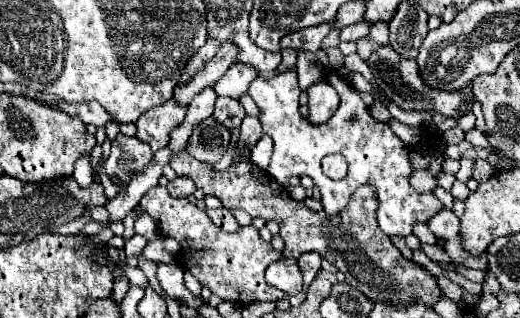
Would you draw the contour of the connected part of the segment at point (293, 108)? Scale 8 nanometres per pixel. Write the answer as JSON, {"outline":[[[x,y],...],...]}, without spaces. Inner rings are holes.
{"outline":[[[294,72],[276,74],[272,78],[258,76],[250,84],[250,96],[260,108],[260,122],[264,132],[274,140],[274,154],[268,166],[268,174],[276,178],[282,186],[288,186],[288,178],[292,174],[296,176],[310,176],[314,184],[320,188],[322,204],[326,214],[338,214],[346,208],[350,196],[358,186],[372,184],[380,192],[380,208],[378,208],[378,224],[388,236],[408,236],[412,234],[414,224],[428,222],[434,214],[444,210],[444,204],[432,194],[432,192],[416,192],[410,186],[410,174],[414,172],[410,164],[410,152],[404,146],[404,142],[392,132],[388,124],[376,122],[370,116],[368,106],[362,102],[360,94],[354,92],[350,82],[338,72],[328,72],[326,82],[338,92],[340,106],[332,120],[328,120],[322,126],[312,126],[308,120],[304,120],[298,112],[298,76]],[[356,116],[356,120],[352,120]],[[340,152],[348,160],[348,176],[344,180],[330,180],[322,172],[320,160],[326,154]],[[322,154],[322,156],[314,156]]]}

